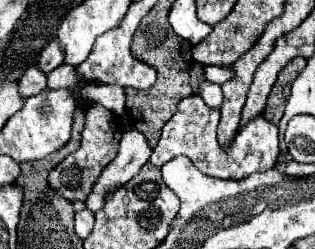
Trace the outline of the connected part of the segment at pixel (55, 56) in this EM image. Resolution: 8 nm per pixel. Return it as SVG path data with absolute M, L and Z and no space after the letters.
M51 41L51 43L43 49L37 67L39 67L43 73L49 73L49 71L53 71L55 67L59 67L61 63L63 63L63 49L59 47L57 41Z

